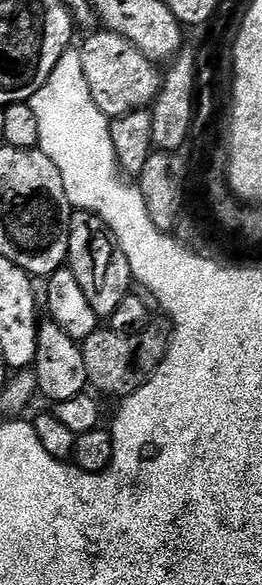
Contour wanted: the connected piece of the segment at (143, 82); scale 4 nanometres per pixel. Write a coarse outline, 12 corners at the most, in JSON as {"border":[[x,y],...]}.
{"border":[[122,35],[78,49],[94,103],[109,119],[151,106],[161,70]]}

